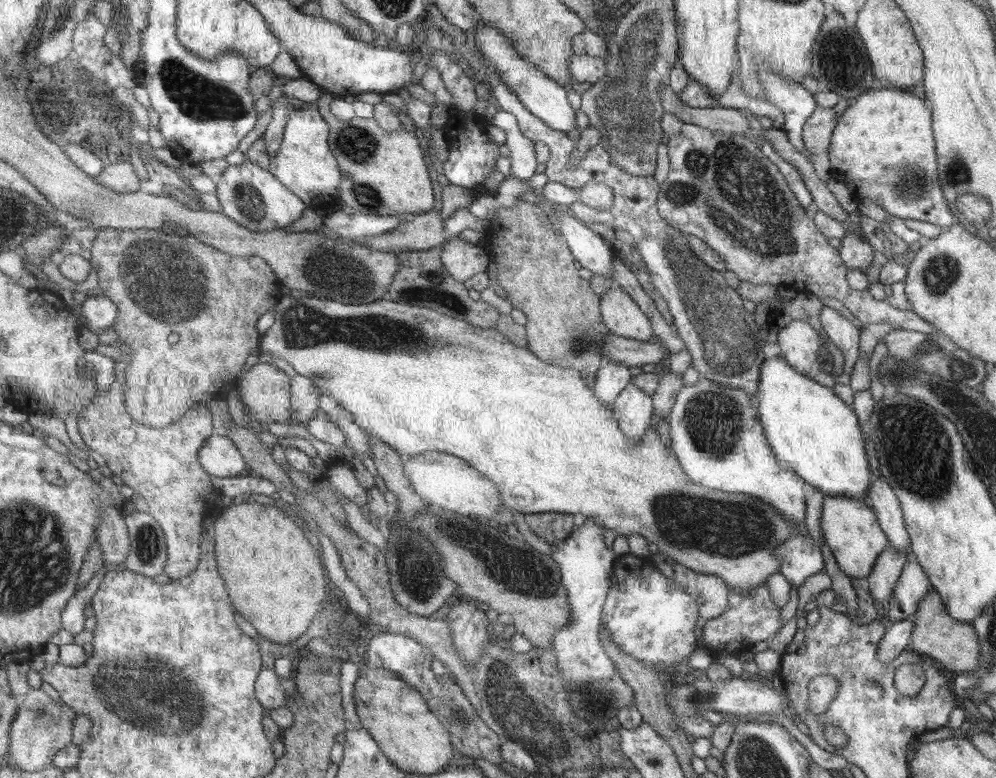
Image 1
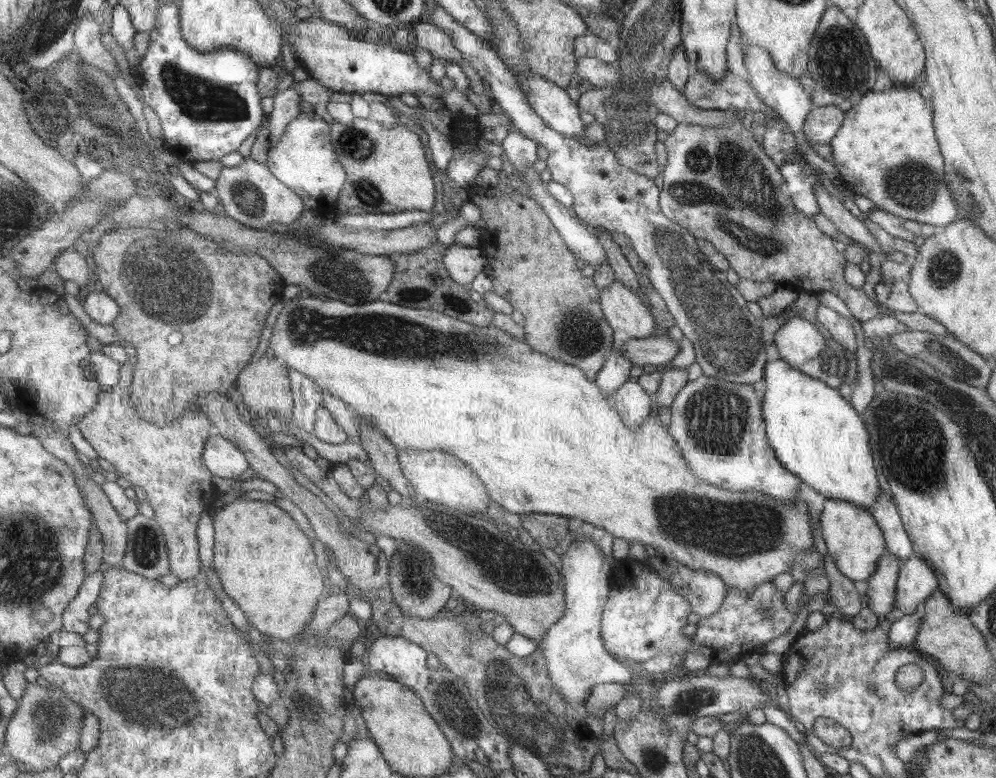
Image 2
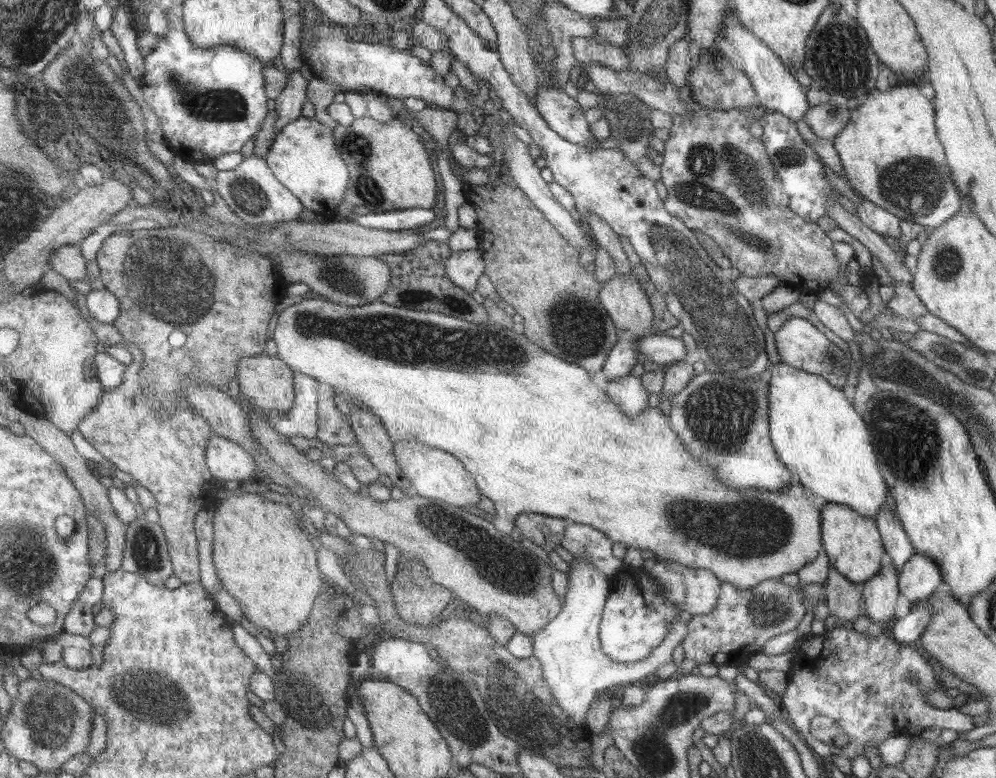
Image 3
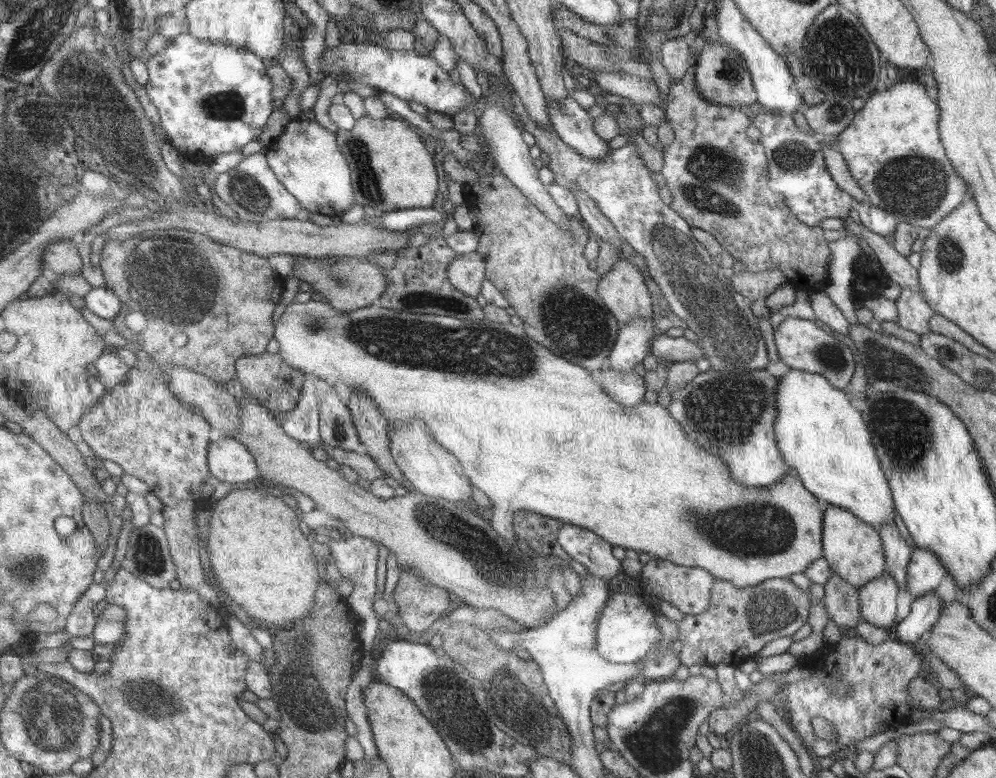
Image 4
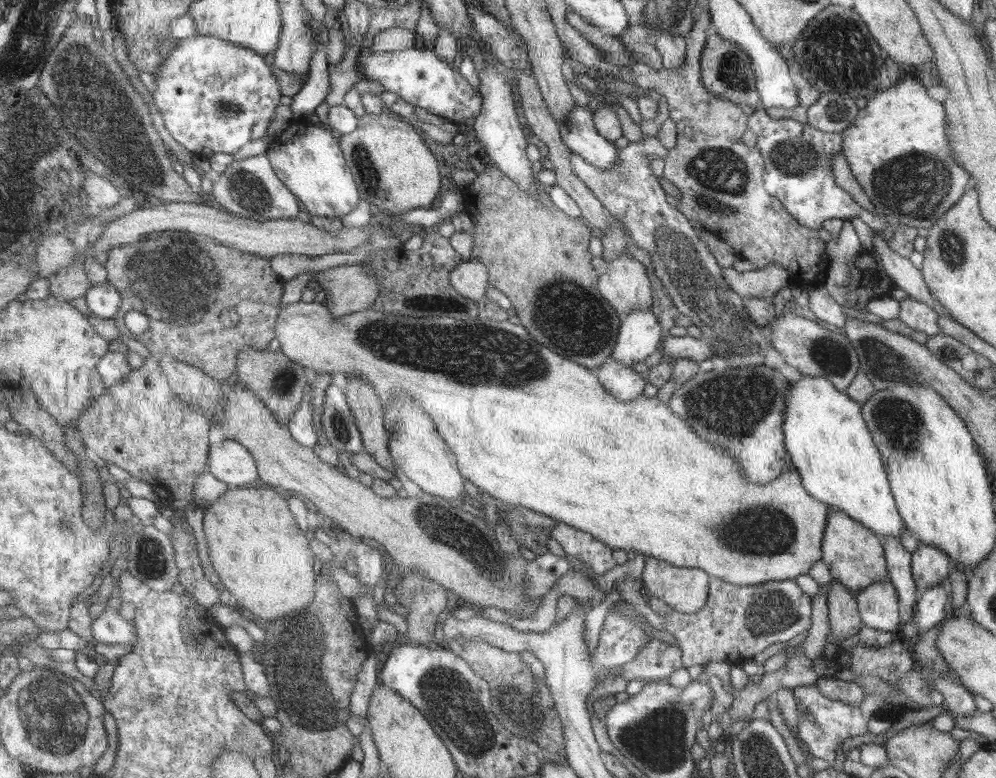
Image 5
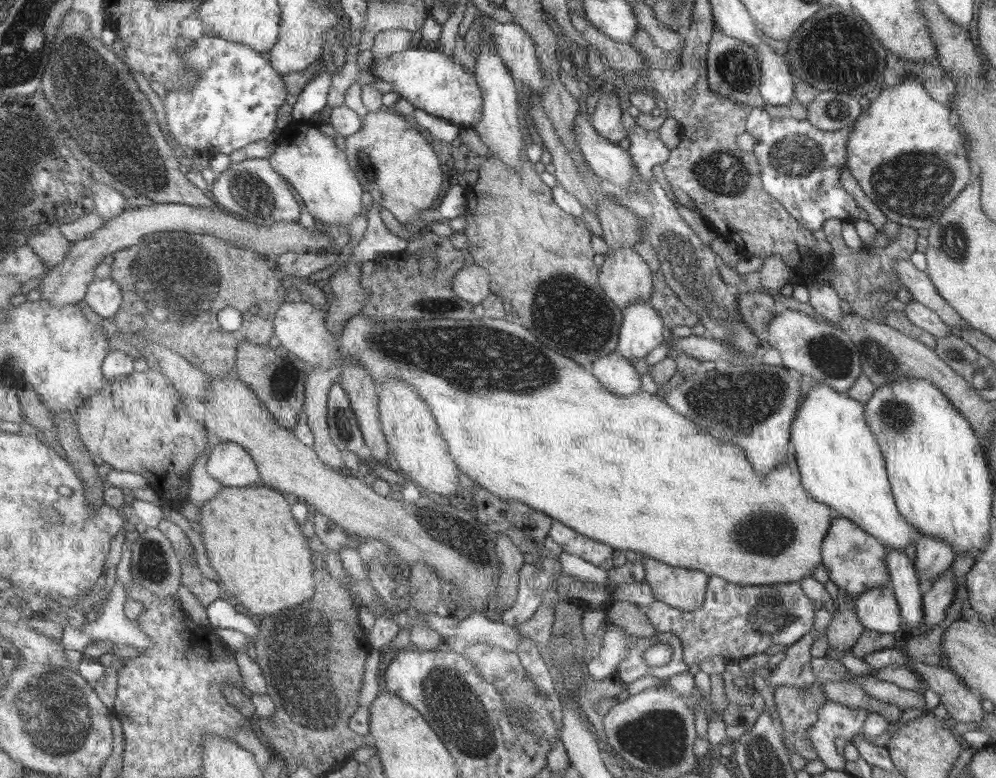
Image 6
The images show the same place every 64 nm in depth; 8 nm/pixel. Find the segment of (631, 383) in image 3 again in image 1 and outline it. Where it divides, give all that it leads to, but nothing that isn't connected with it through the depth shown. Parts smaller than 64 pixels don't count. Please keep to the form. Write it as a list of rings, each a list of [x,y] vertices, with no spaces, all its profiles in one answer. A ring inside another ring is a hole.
[[[629,384],[613,402],[613,410],[619,416],[619,424],[633,440],[643,440],[655,418],[655,398],[637,384]]]

